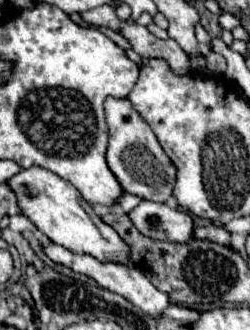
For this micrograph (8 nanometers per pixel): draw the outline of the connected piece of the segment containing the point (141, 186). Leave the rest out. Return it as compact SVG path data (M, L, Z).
M106 99L106 123L108 123L108 151L106 163L114 177L118 179L120 187L126 193L138 195L140 199L166 203L172 195L176 183L176 167L172 165L170 157L160 147L154 131L150 125L140 117L140 113L132 107L128 99Z

